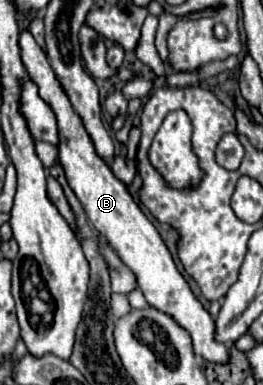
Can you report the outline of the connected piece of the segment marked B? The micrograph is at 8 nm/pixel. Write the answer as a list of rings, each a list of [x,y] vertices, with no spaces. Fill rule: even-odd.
[[[30,32],[20,34],[20,52],[22,52],[22,62],[28,70],[28,74],[38,84],[40,96],[52,106],[52,110],[58,118],[58,128],[60,128],[60,144],[58,144],[60,158],[58,160],[66,172],[66,180],[68,180],[70,188],[74,190],[74,194],[82,202],[92,226],[112,244],[112,248],[116,250],[120,260],[136,274],[138,286],[140,286],[144,298],[148,300],[148,304],[152,308],[172,316],[176,320],[176,324],[182,326],[190,334],[190,338],[194,342],[194,354],[198,354],[210,362],[228,360],[228,350],[224,348],[224,344],[214,340],[214,320],[210,318],[208,310],[196,300],[188,282],[176,270],[174,260],[172,260],[168,248],[164,246],[160,234],[156,232],[152,222],[142,214],[138,204],[132,200],[126,186],[112,174],[112,170],[104,164],[104,160],[100,160],[96,156],[96,150],[92,148],[92,140],[86,134],[80,116],[74,112],[52,66],[48,64],[46,54],[34,42]]]

